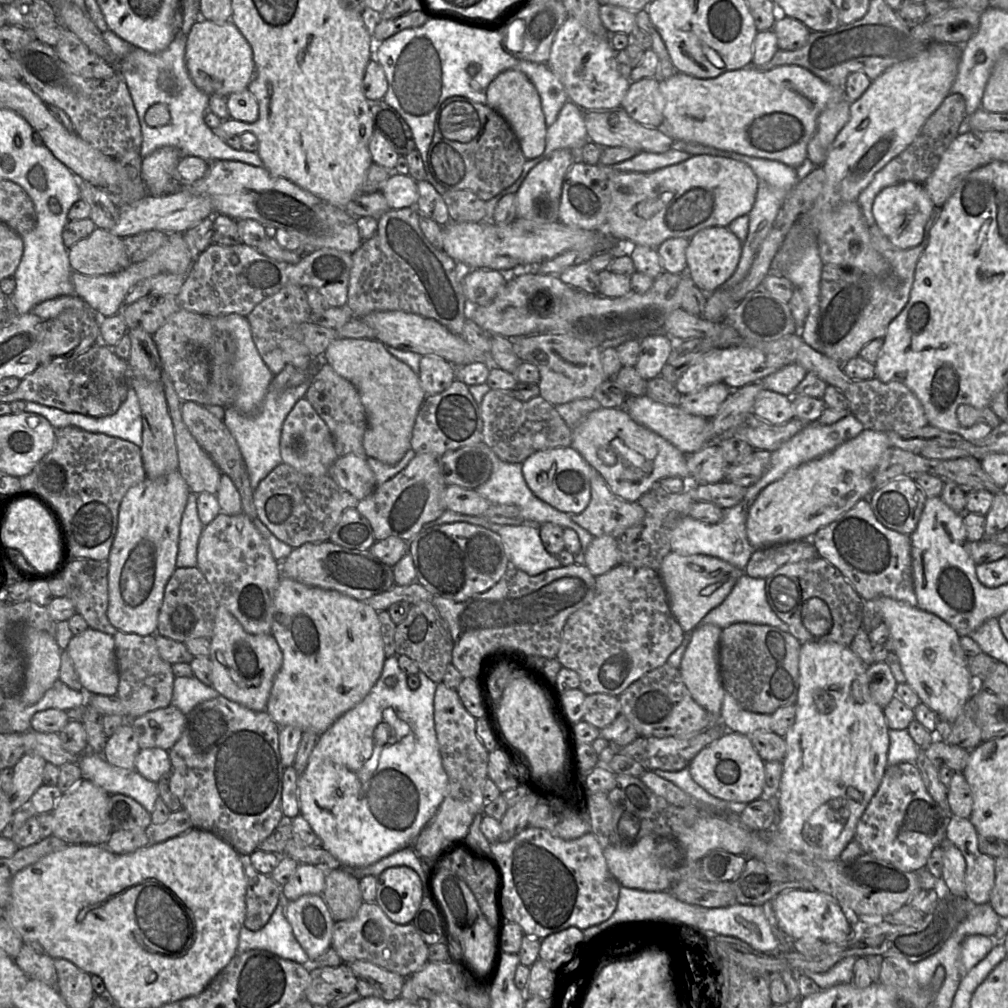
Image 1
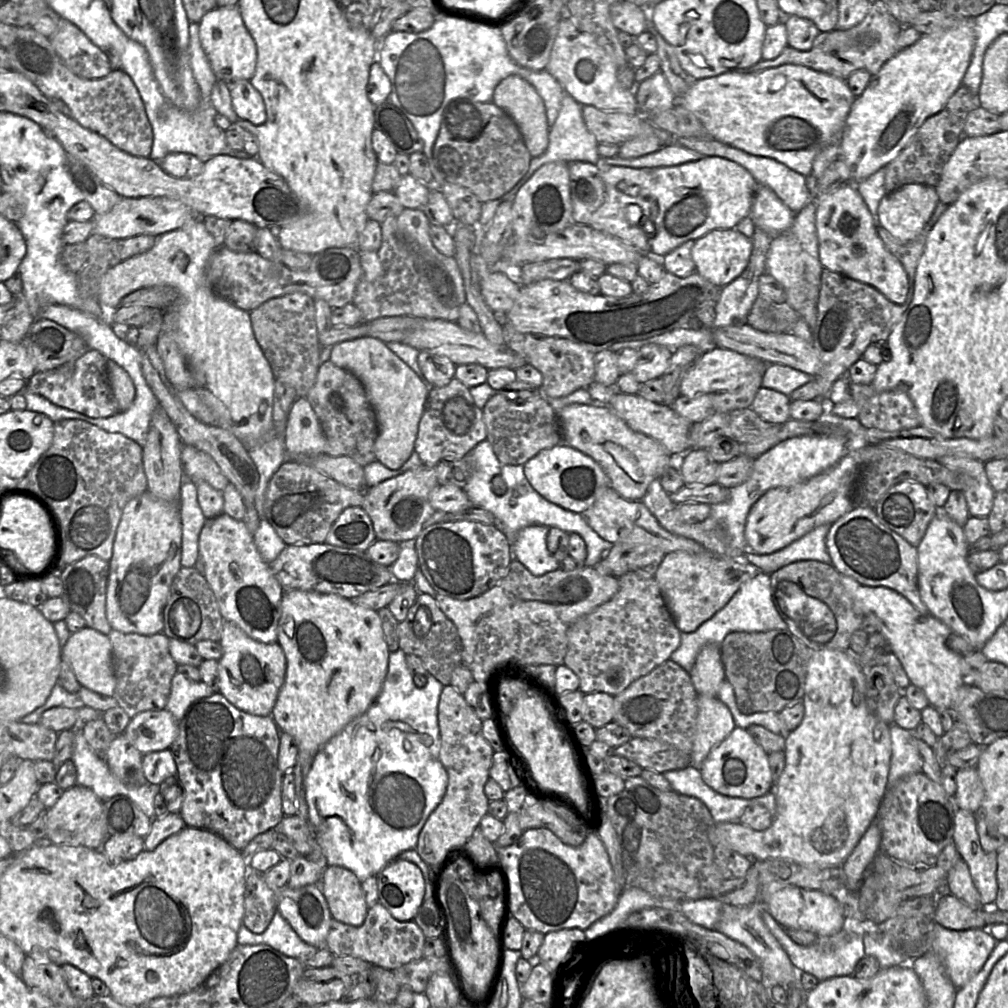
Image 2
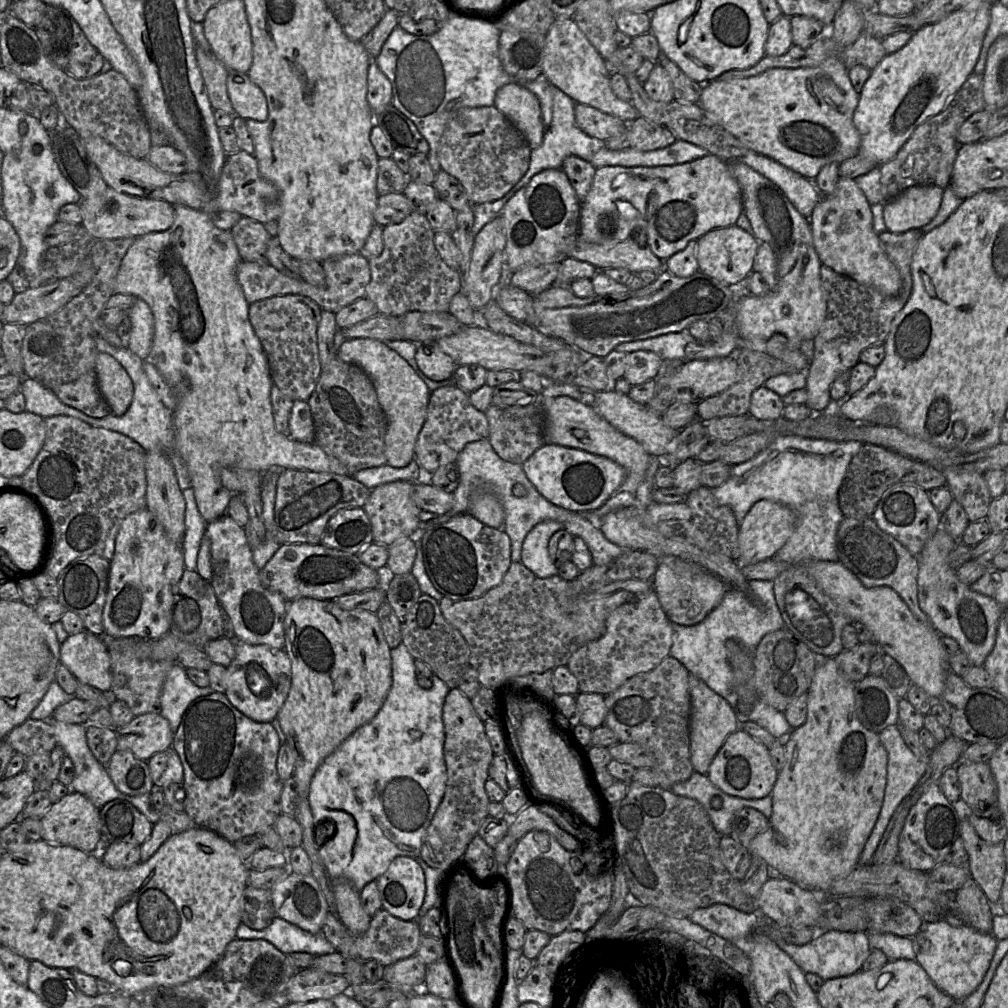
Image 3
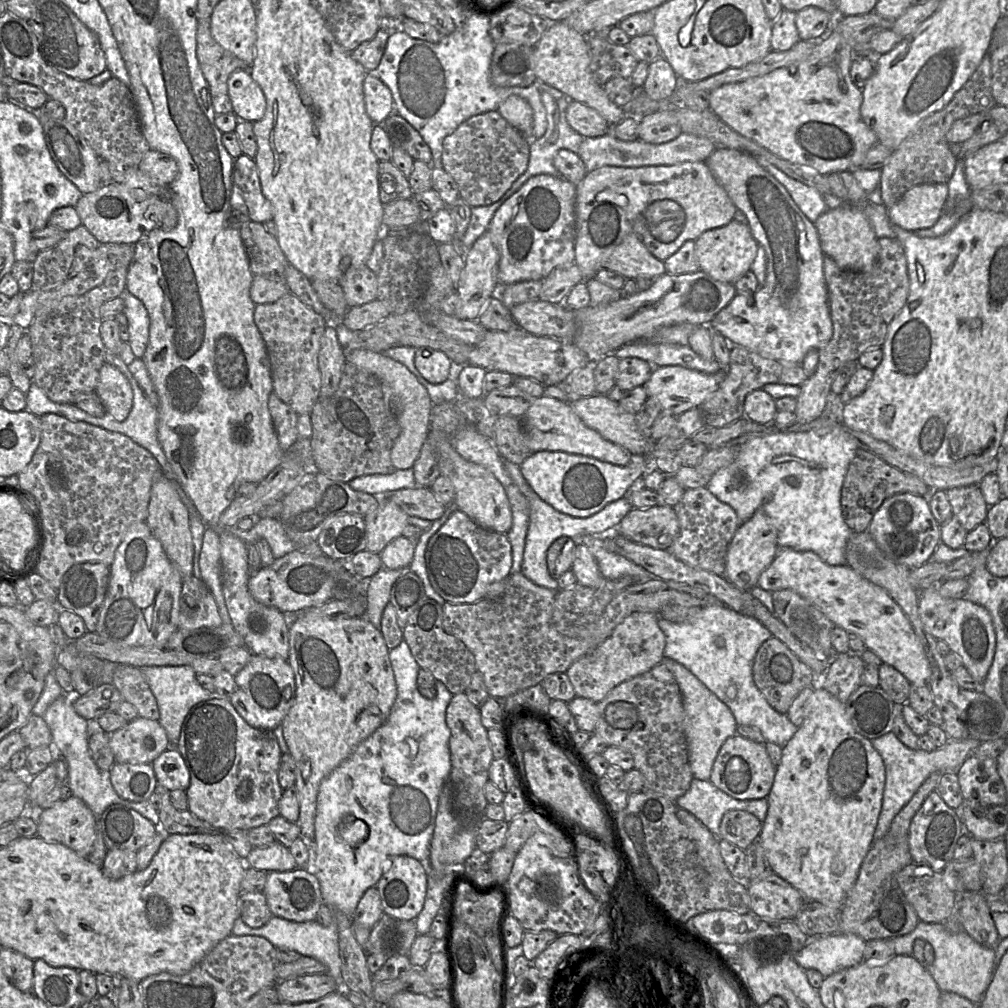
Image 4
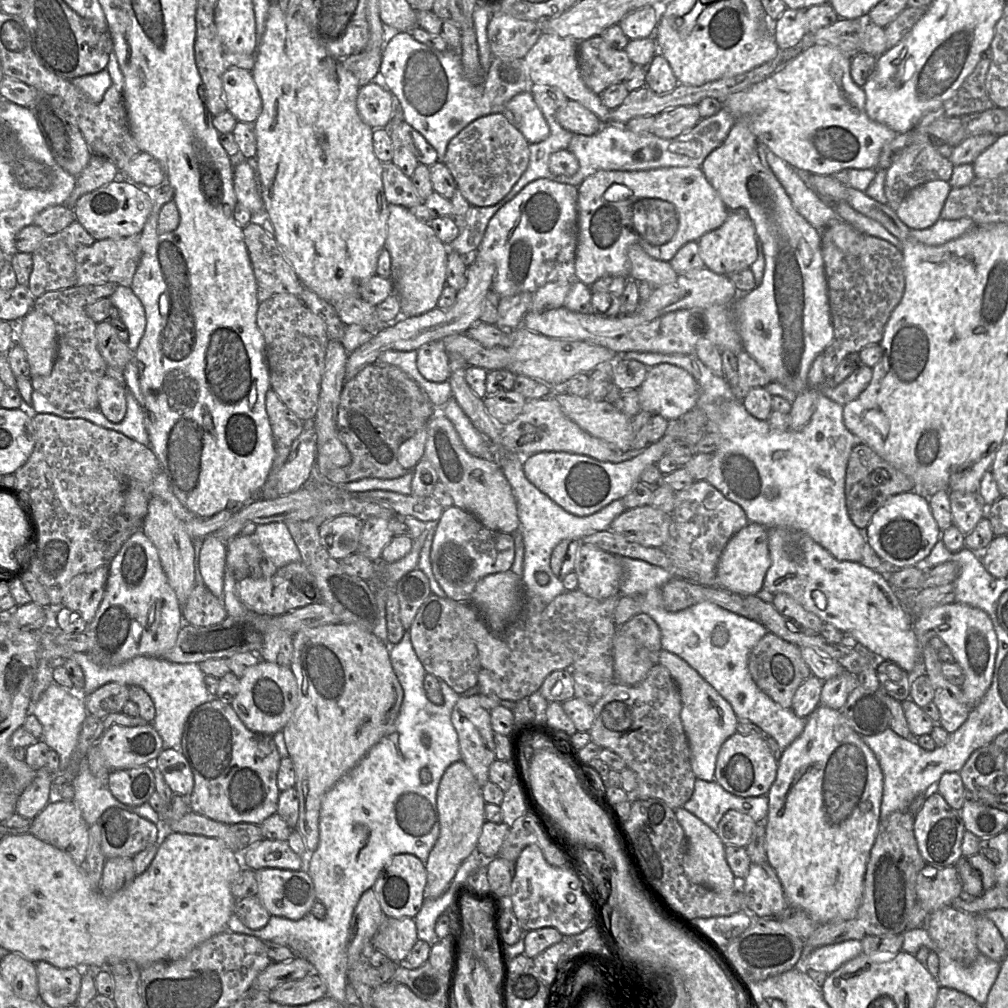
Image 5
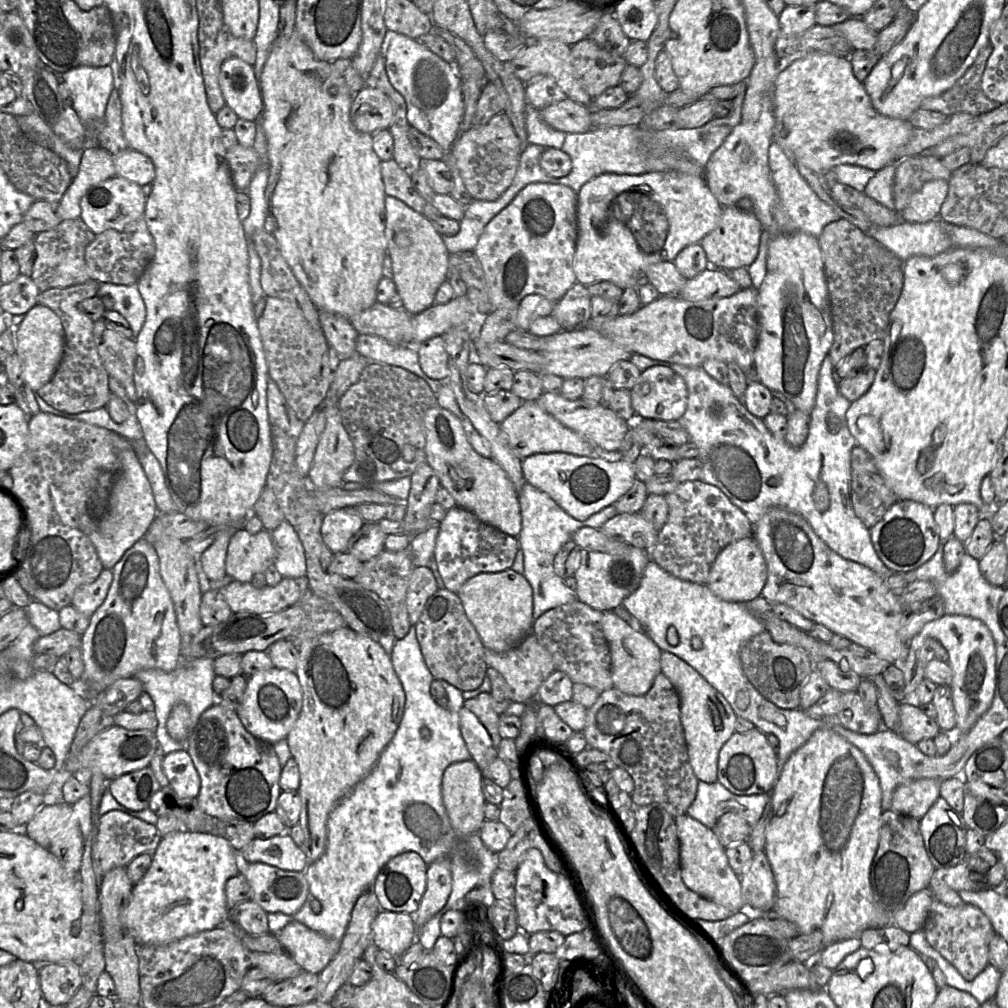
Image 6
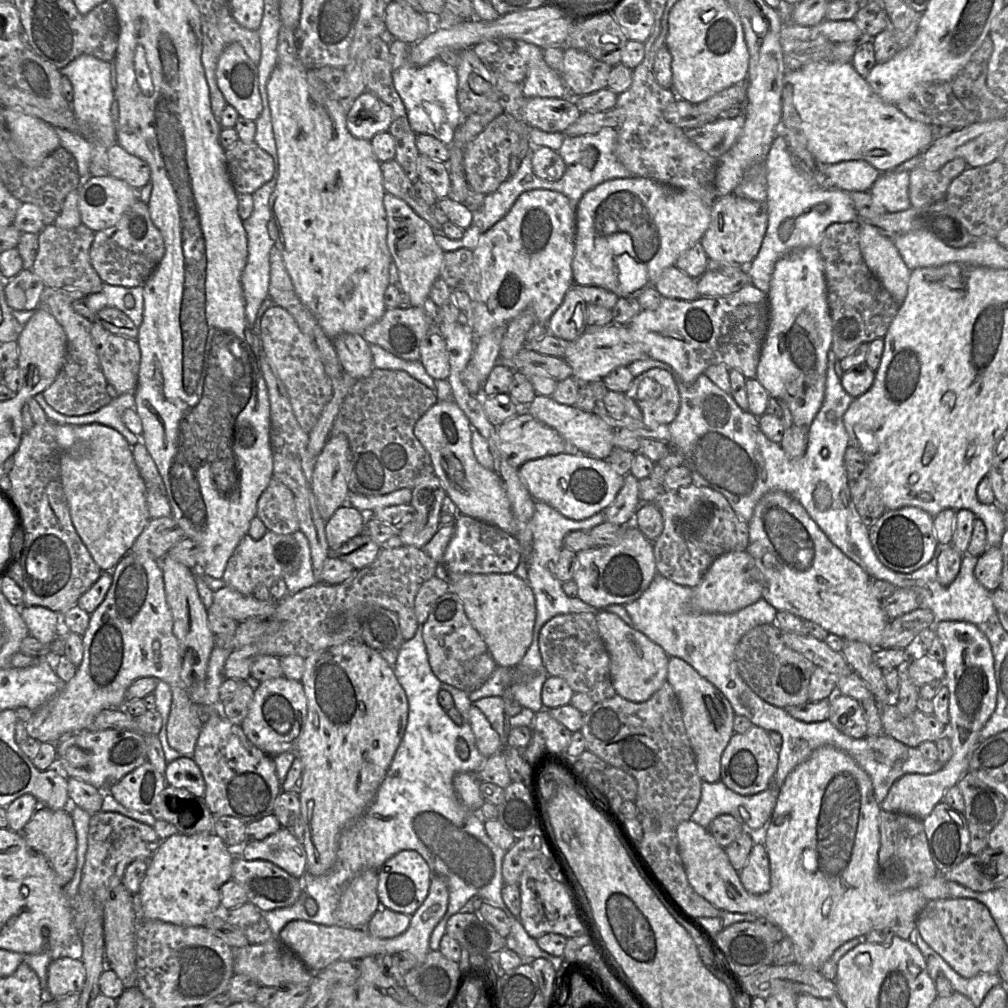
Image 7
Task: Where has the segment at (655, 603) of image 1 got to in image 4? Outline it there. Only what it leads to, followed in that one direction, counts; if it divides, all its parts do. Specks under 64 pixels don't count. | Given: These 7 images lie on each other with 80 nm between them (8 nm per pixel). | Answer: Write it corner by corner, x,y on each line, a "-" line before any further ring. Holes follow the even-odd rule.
634,612
615,627
600,645
576,660
567,670
575,695
595,703
620,683
648,672
664,659
666,638
658,625
658,613

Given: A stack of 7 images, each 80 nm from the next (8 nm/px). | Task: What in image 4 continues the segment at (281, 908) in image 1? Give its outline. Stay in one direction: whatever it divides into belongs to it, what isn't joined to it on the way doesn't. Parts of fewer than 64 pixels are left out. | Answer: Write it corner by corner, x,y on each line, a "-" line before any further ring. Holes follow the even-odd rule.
273,915
262,927
251,928
239,917
234,922
231,934
234,936
252,935
264,937
276,949
294,950
302,956
312,957
325,966
326,973
336,981
339,988
344,988
344,980
341,973
342,962
339,954
338,929
334,921
329,926
324,927
316,920
300,923

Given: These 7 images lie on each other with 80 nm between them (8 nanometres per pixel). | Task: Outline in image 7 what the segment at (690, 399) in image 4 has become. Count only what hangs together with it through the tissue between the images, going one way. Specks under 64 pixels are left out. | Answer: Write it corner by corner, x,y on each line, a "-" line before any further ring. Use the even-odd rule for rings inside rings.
652,368
634,377
625,395
625,415
646,425
669,425
676,417
680,396
673,376

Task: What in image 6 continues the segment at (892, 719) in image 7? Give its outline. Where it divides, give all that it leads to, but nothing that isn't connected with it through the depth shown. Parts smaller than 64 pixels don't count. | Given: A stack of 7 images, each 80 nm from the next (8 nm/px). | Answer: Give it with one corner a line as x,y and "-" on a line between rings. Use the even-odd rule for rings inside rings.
899,703
899,725
896,732
910,743
917,744
923,739
934,739
941,731
936,720
909,703

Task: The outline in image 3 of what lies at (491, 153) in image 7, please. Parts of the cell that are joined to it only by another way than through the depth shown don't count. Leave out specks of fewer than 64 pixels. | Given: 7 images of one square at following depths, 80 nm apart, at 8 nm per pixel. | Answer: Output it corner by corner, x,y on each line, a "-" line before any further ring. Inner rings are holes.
494,105
463,107
452,113
440,138
438,160
441,169
464,187
472,205
498,200
523,177
530,165
531,148
520,131

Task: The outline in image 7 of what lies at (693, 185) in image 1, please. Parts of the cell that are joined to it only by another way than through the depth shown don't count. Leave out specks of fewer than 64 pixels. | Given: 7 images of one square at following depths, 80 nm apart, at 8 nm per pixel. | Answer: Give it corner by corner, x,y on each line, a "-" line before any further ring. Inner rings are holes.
638,176
604,181
588,190
576,205
574,283
602,287
619,298
638,298
643,290
654,287
664,269
675,265
685,251
700,242
710,220
711,207
692,192

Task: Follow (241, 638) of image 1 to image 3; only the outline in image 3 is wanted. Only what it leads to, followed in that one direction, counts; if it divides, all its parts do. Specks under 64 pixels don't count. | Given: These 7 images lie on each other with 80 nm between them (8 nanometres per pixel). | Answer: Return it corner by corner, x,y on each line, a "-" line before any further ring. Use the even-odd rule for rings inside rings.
234,639
236,656
226,672
225,696
250,719
272,723
284,705
291,688
291,661
284,649
253,645

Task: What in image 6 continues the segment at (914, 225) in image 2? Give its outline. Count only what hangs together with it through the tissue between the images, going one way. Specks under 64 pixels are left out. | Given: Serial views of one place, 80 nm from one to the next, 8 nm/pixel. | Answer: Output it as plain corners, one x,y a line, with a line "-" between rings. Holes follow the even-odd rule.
931,180
914,193
908,205
900,212
900,219
909,223
925,223
939,216
947,197
949,183
946,180

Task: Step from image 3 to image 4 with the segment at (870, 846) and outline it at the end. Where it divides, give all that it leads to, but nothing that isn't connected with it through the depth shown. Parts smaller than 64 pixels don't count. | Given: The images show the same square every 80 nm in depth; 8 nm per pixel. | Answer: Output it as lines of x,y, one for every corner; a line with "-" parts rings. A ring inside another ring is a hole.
893,731
872,739
871,742
883,760
886,774
882,809
874,832
874,841
887,834
895,816
911,800
919,787
932,773
953,772
957,774
965,760
983,743
976,739
951,739
945,745
927,752
921,749
913,750
906,747

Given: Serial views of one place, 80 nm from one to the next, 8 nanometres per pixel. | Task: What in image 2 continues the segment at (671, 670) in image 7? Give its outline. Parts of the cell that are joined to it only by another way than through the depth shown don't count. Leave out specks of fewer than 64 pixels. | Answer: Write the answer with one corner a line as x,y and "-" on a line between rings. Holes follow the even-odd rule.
697,695
698,716
691,766
701,768
710,751
736,728
729,708
717,697

